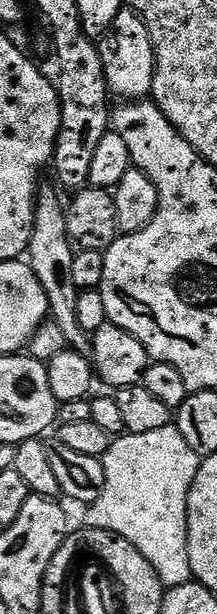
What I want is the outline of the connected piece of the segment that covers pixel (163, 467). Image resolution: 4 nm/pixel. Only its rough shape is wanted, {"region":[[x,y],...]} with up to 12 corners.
{"region":[[174,424],[124,432],[86,524],[129,539],[167,589],[192,580],[201,455]]}

